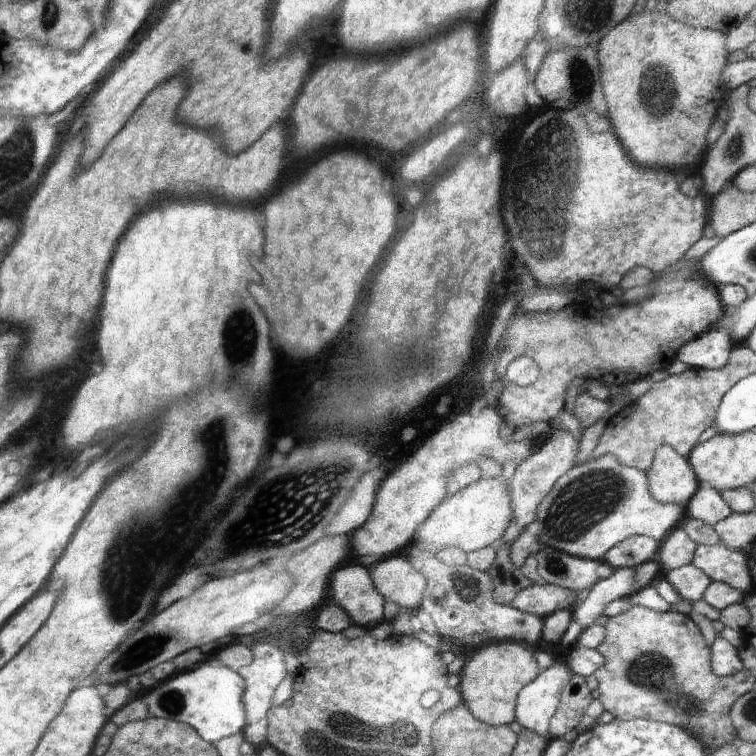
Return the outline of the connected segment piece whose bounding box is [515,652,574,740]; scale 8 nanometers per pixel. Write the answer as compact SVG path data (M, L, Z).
M565 652L554 657L551 666L544 668L542 675L538 676L517 696L515 721L526 731L534 732L540 739L550 740L549 724L561 703L561 692L574 674L566 662L566 657Z

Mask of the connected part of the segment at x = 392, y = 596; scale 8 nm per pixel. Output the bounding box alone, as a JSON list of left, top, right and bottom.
[370,556,428,613]

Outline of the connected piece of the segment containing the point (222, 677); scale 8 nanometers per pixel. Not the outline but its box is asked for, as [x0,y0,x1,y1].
[142,662,248,744]

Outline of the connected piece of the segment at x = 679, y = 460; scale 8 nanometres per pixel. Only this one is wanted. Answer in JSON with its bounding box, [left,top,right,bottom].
[647,445,699,507]

